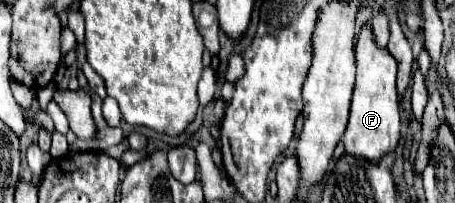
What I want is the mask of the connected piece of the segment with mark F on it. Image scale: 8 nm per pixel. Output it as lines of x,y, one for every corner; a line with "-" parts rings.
368,24
360,30
356,42
356,86
350,108
350,122
342,136
346,154
362,156
362,160
380,162
382,156
392,152
400,140
400,108
396,94
396,60
388,50
380,50
372,40

